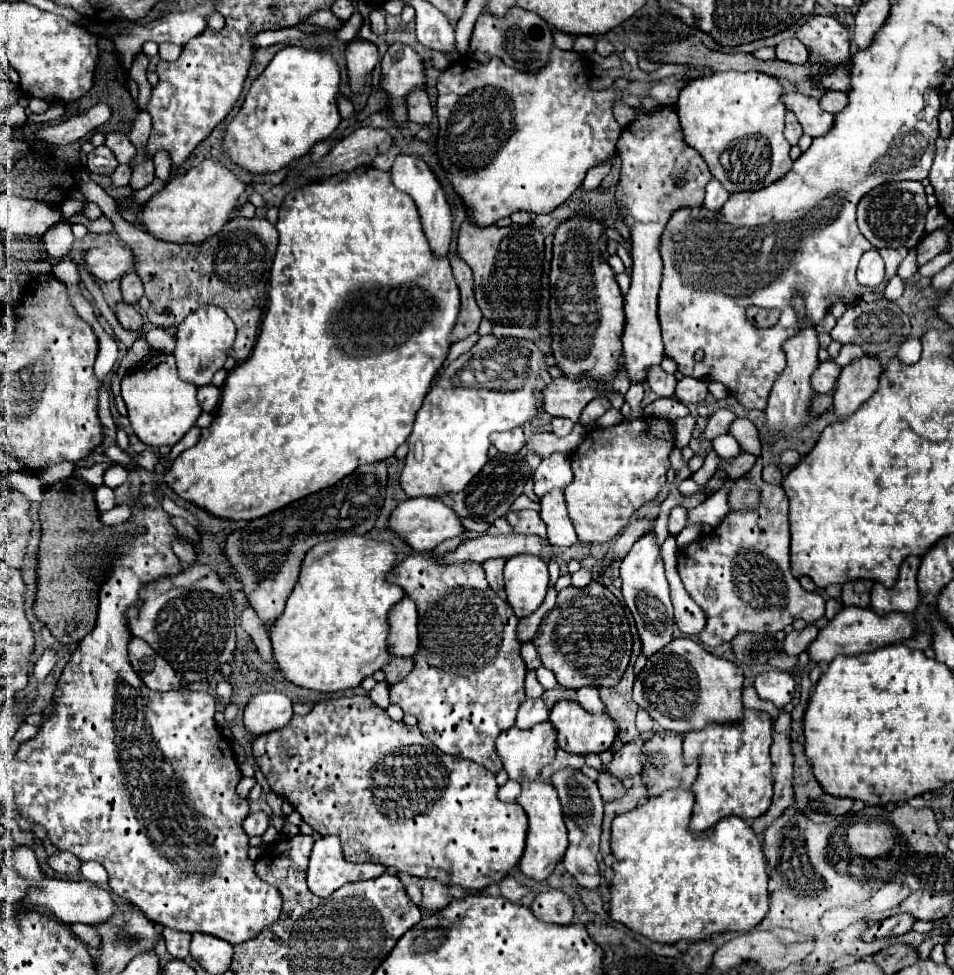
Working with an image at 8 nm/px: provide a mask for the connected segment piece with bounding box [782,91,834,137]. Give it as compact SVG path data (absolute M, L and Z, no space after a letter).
M784 93L782 103L788 111L794 111L804 133L810 137L822 137L826 135L834 125L834 115L828 111L822 111L820 103L812 97L806 97L802 93Z

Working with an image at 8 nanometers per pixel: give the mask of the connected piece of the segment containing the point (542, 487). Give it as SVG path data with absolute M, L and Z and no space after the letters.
M552 453L550 457L542 459L534 473L534 493L544 497L552 489L566 489L572 481L572 469L568 455Z

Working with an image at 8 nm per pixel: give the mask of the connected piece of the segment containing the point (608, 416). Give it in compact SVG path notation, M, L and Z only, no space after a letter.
M610 407L610 409L598 419L598 425L600 425L600 427L612 427L612 425L616 425L616 423L620 423L620 421L622 421L620 411L614 409L614 407Z

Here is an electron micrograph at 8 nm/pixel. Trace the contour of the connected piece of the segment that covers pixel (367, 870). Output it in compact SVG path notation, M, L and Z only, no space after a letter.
M336 835L332 837L320 837L316 839L312 853L310 853L310 865L308 865L308 887L318 897L332 895L338 887L362 881L362 879L374 879L386 871L380 863L350 863L342 855L342 843Z

